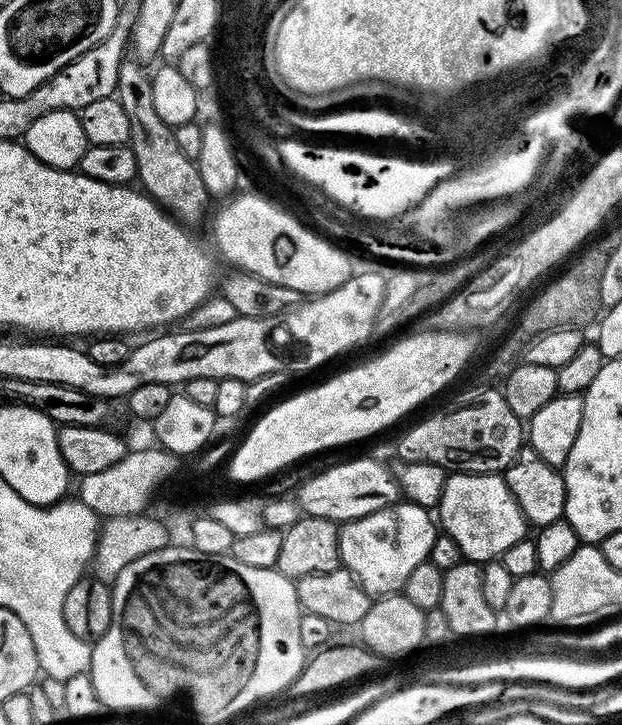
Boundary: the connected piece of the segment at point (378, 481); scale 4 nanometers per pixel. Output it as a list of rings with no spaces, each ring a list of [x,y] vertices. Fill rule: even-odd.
[[[368,456],[330,465],[325,472],[310,477],[301,486],[300,496],[298,495],[301,513],[337,522],[366,518],[366,514],[374,514],[378,510],[389,508],[391,504],[401,503],[401,500],[400,483],[396,480],[393,469]]]

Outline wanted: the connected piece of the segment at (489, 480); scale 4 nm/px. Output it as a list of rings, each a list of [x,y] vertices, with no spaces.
[[[469,472],[449,475],[438,505],[438,524],[456,543],[468,562],[496,562],[514,542],[525,539],[526,521],[503,475],[479,476]]]

